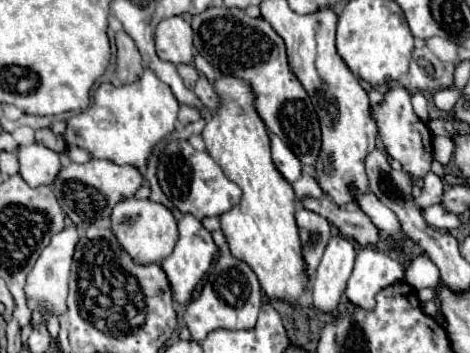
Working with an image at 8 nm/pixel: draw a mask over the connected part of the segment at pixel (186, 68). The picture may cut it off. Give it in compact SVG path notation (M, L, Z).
M178 65L178 73L180 73L180 77L182 77L182 81L184 81L184 85L186 85L188 89L192 89L192 87L196 85L198 71L196 71L194 65Z

